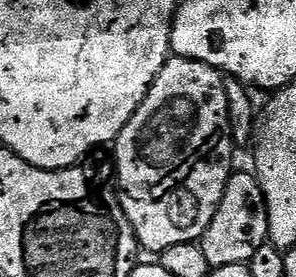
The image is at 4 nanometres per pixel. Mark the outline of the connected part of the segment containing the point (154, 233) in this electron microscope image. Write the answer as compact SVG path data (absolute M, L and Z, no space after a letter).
M170 55L149 87L149 93L127 126L123 126L117 135L113 150L113 156L117 159L116 187L123 197L121 209L131 222L138 245L144 251L146 248L149 252L160 254L171 246L200 241L211 218L215 218L215 210L235 168L229 103L222 73L203 62Z

